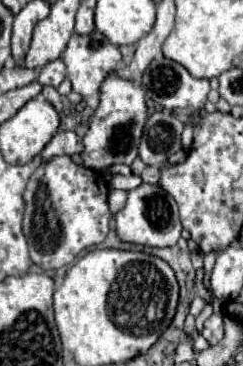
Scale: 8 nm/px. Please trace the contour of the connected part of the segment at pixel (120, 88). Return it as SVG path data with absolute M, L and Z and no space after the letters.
M116 72L108 74L100 86L100 104L92 114L92 124L84 136L84 166L96 172L114 164L132 164L138 156L138 144L144 124L148 120L146 94L132 80L120 78Z

